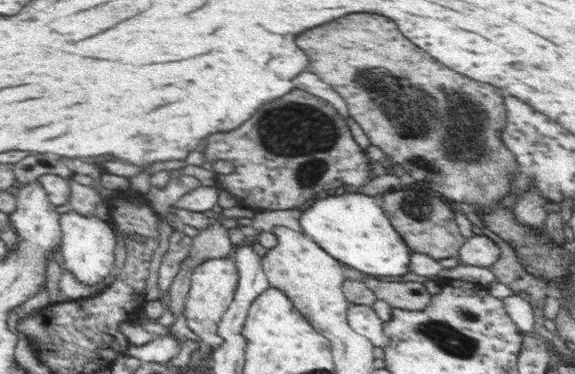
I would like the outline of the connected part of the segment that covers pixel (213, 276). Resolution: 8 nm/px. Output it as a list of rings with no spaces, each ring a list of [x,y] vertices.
[[[231,256],[222,259],[206,259],[192,271],[189,295],[185,305],[188,328],[201,338],[200,342],[203,345],[209,345],[211,349],[222,345],[223,341],[217,341],[212,335],[217,334],[217,327],[234,300],[238,278],[238,270]]]

